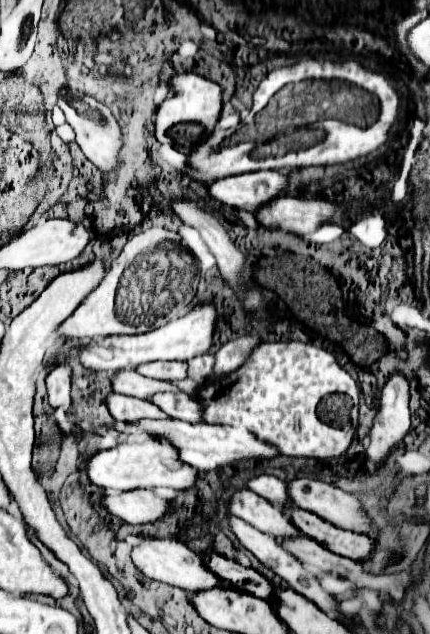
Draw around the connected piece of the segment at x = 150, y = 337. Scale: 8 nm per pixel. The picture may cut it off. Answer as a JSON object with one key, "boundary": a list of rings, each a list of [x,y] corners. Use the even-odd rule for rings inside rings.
{"boundary":[[[210,301],[196,303],[186,315],[166,323],[164,327],[158,327],[150,333],[142,335],[122,335],[122,337],[110,337],[104,341],[90,341],[82,353],[80,363],[86,365],[92,371],[118,371],[118,369],[130,369],[140,363],[148,361],[190,361],[196,355],[204,355],[212,347],[212,337],[216,333],[218,325],[218,311],[216,305]]]}

